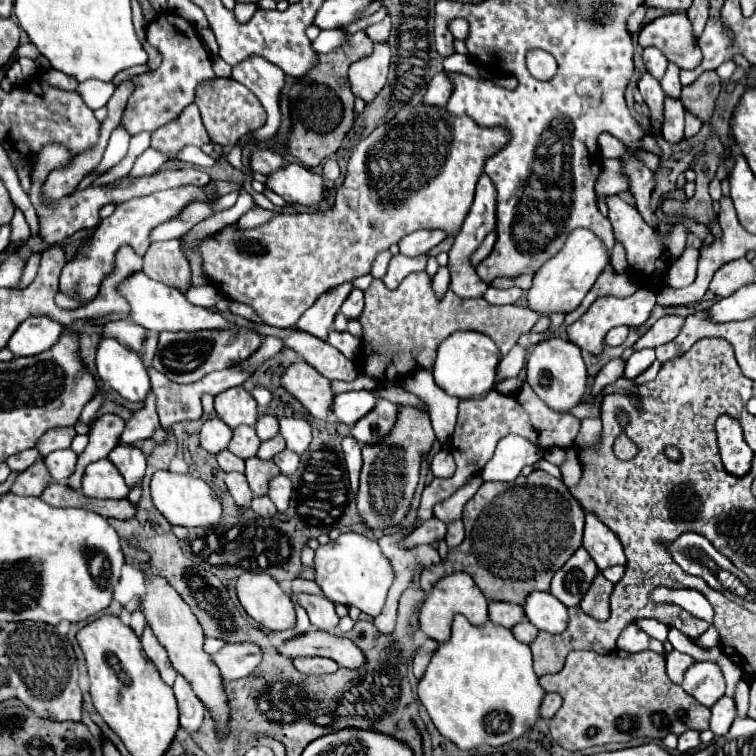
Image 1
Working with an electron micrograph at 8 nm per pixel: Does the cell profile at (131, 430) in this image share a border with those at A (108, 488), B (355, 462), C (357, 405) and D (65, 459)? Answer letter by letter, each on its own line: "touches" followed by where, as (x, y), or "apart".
A: apart
B: apart
C: apart
D: apart

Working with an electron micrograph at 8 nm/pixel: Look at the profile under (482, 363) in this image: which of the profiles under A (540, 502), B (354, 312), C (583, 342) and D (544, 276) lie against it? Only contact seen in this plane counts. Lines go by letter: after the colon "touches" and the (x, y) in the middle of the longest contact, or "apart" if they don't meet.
A: apart
B: apart
C: apart
D: apart

